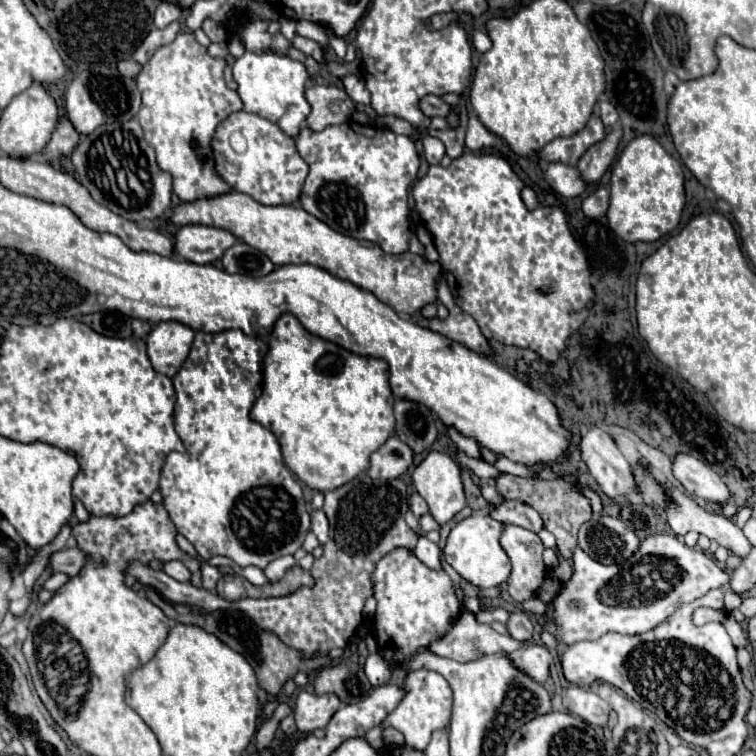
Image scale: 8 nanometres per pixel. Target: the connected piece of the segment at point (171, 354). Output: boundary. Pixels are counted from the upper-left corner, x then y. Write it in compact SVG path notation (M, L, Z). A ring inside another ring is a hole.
M178 321L158 323L146 337L152 367L166 377L174 377L188 357L192 339L194 331Z

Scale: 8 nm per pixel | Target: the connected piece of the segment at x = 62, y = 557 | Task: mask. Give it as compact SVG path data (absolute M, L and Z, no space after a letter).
M75 541L74 546L66 546L61 551L56 551L50 555L50 567L52 571L58 573L66 573L66 575L76 575L80 571L80 567L84 565L84 555L77 546Z

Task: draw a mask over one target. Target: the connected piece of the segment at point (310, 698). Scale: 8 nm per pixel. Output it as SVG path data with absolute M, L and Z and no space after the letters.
M300 691L294 707L296 727L302 733L312 733L314 729L326 727L326 723L332 719L340 705L342 701L334 693L316 695L312 691Z

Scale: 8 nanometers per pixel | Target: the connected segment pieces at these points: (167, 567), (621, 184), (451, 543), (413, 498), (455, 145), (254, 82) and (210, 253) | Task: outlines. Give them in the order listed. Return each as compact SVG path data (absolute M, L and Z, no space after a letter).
M170 561L170 563L164 563L164 571L174 577L176 581L190 581L190 571L180 563L180 561Z
M640 135L632 139L620 153L610 177L610 207L606 213L610 229L628 243L656 241L676 229L682 207L682 165L670 157L652 135Z
M470 515L462 519L452 531L448 533L444 545L444 559L472 585L476 587L498 587L510 575L510 559L500 547L498 539L502 533L502 523L494 521L490 515Z
M416 491L410 495L408 503L410 503L410 509L412 509L412 513L414 513L416 517L420 517L420 515L428 513L428 505L426 505L426 501L424 501Z
M460 121L458 129L442 129L442 131L428 129L428 133L432 137L438 137L446 145L446 155L450 159L456 159L464 151L464 129L466 129L466 125L464 125L464 121Z
M266 49L262 53L246 51L240 59L236 59L232 73L234 73L234 81L238 83L238 95L244 101L244 111L256 113L280 125L282 131L290 137L298 135L300 125L310 113L310 105L304 99L308 73L300 61L294 61L288 55L276 53L272 49Z
M184 225L174 235L174 253L186 261L206 265L214 263L232 247L236 237L224 229L206 225Z

